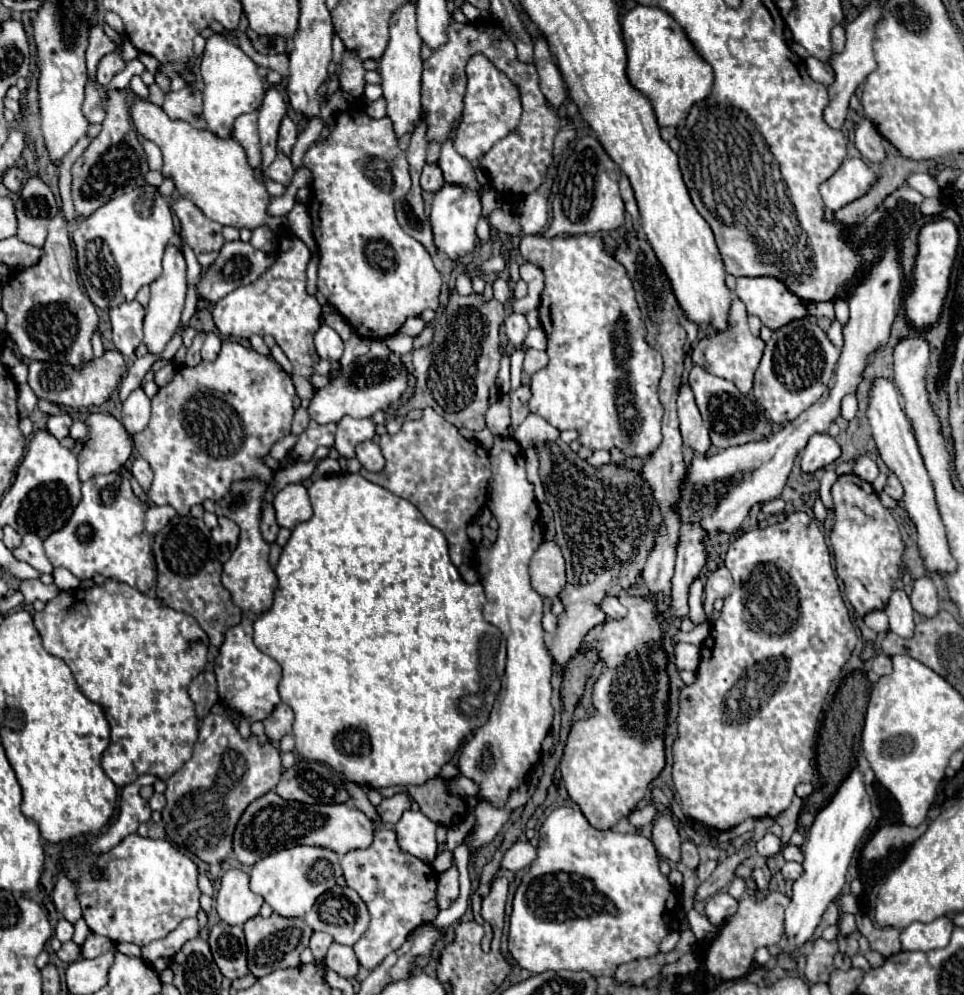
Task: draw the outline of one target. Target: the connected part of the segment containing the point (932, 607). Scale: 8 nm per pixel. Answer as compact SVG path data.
M924 575L920 579L914 579L910 599L912 599L912 607L924 617L934 617L938 613L938 609L940 609L936 585L928 575Z

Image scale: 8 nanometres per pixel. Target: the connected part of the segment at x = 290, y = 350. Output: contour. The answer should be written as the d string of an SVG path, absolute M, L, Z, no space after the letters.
M284 235L280 239L282 253L278 255L278 261L254 283L238 287L214 303L212 317L224 337L250 339L252 335L272 335L294 365L292 381L298 395L302 399L312 399L314 387L310 385L308 377L312 375L314 363L320 359L314 349L314 333L322 325L322 311L316 297L306 291L306 267L310 263L308 247L298 239L290 241L290 235Z

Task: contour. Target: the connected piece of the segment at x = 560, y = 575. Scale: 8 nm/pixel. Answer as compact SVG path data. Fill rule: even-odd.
M544 541L530 561L532 589L546 599L558 597L566 587L566 569L562 551L554 541Z

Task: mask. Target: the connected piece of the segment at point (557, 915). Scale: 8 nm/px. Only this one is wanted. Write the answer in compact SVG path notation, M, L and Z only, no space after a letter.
M558 807L554 809L546 821L540 827L540 843L538 843L538 857L530 865L528 875L520 883L514 895L514 909L510 915L510 935L508 935L508 949L512 957L518 961L518 965L530 973L544 973L546 969L568 969L568 971L588 971L594 973L594 977L612 977L618 965L626 961L636 961L638 957L654 957L658 953L658 943L670 933L670 913L674 913L678 899L668 877L660 873L658 869L658 853L648 837L644 837L640 831L636 833L616 833L616 831L600 831L592 827L580 809L574 807Z

